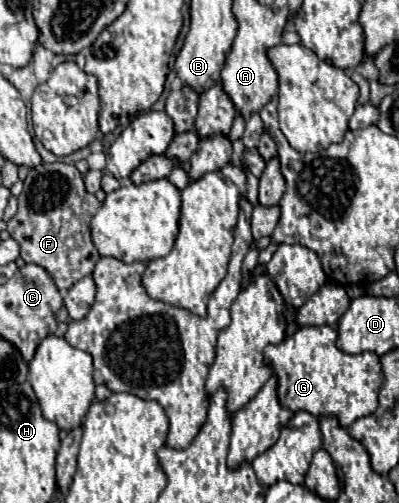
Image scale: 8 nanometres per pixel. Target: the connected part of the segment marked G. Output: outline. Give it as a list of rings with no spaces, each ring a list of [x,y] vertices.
[[[329,325],[321,327],[301,327],[293,337],[285,339],[279,345],[267,345],[263,351],[263,361],[271,365],[273,375],[277,377],[277,395],[279,403],[297,413],[307,411],[315,417],[335,417],[341,427],[349,427],[359,417],[371,415],[377,409],[377,393],[381,389],[381,363],[375,353],[347,355],[335,347],[337,331]]]

